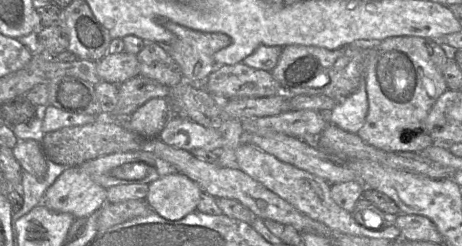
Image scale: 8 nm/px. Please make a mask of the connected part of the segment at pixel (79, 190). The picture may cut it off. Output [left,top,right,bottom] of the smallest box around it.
[42,166,107,218]

